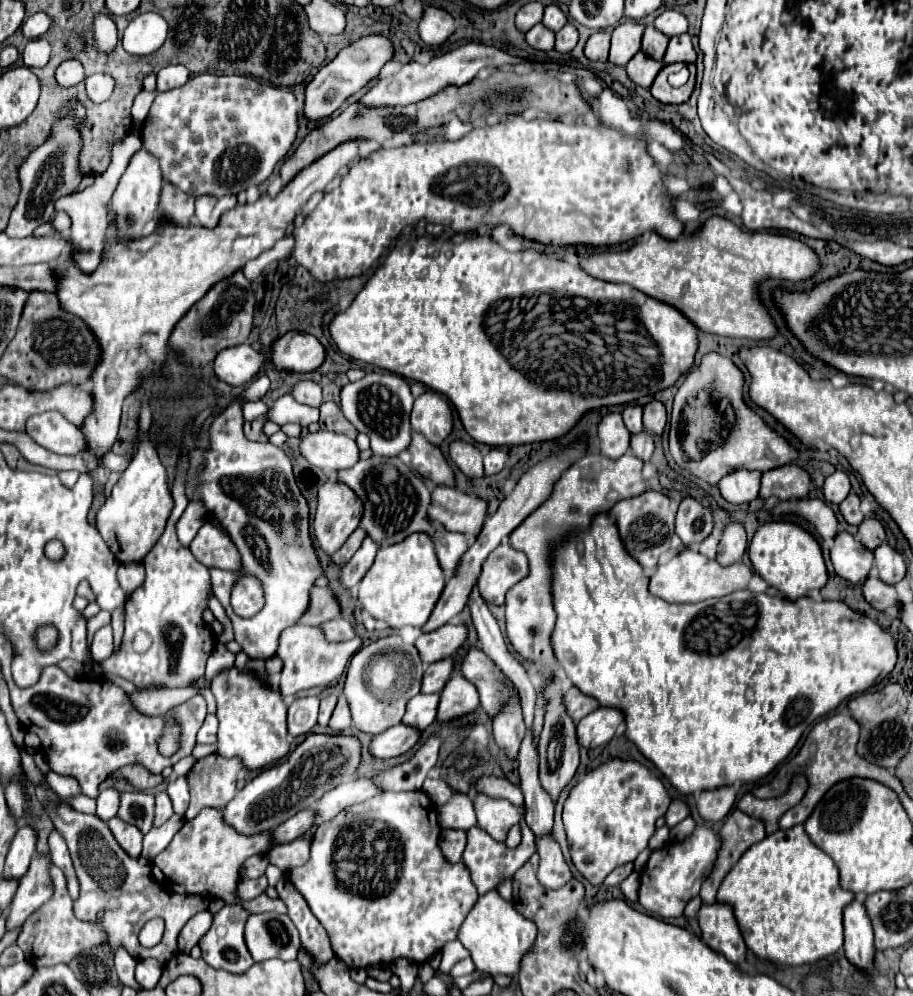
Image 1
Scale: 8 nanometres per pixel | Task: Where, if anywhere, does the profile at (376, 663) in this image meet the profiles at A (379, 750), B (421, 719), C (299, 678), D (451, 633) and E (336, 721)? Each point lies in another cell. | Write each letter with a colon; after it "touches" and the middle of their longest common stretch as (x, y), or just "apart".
A: touches (386, 729)
B: touches (406, 705)
C: touches (350, 659)
D: touches (419, 655)
E: touches (348, 706)

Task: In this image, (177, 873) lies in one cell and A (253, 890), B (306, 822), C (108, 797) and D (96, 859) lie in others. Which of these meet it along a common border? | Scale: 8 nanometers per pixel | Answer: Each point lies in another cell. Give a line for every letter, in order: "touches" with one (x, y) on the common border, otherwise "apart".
A: touches (240, 898)
B: touches (270, 837)
C: apart
D: touches (169, 890)

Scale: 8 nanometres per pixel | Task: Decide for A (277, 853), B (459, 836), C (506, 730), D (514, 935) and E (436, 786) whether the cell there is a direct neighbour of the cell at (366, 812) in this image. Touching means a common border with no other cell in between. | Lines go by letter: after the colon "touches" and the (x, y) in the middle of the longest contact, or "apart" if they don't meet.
A: touches (307, 860)
B: touches (443, 854)
C: apart
D: touches (466, 915)
E: touches (429, 797)

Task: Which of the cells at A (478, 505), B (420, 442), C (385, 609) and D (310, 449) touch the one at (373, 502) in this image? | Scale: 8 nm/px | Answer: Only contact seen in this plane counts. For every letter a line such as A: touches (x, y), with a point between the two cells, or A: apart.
A: touches (442, 523)
B: touches (418, 473)
C: touches (434, 546)
D: touches (347, 468)

